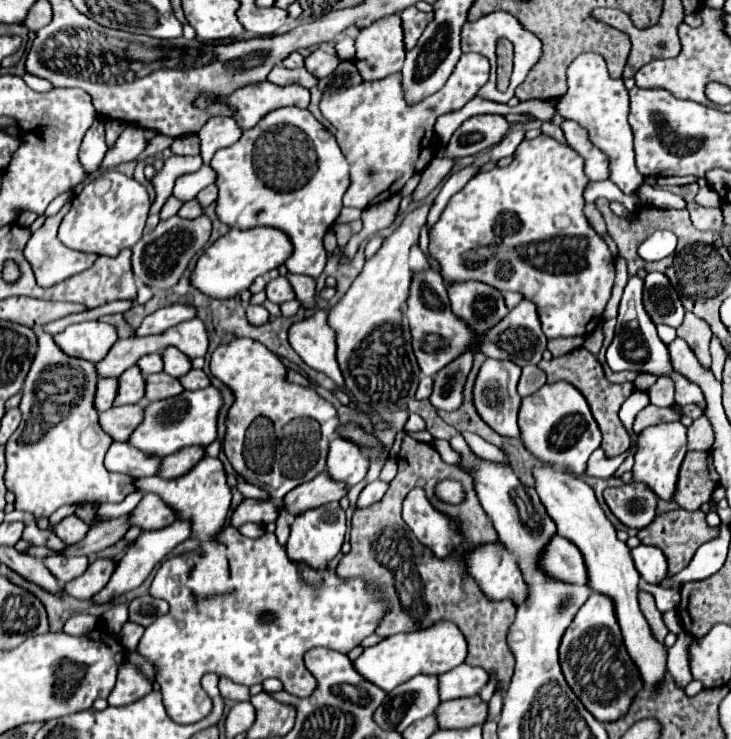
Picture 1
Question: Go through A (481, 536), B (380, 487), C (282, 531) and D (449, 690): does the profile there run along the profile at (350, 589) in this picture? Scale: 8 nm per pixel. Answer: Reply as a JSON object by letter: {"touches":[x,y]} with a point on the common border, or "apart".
{"A":{"touches":[382,615]},"B":"apart","C":{"touches":[277,540]},"D":"apart"}

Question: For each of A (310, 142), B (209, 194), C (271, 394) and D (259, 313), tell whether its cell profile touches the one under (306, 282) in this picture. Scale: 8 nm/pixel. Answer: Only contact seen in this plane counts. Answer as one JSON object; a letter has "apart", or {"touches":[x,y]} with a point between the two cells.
{"A":{"touches":[303,274]},"B":"apart","C":"apart","D":"apart"}

